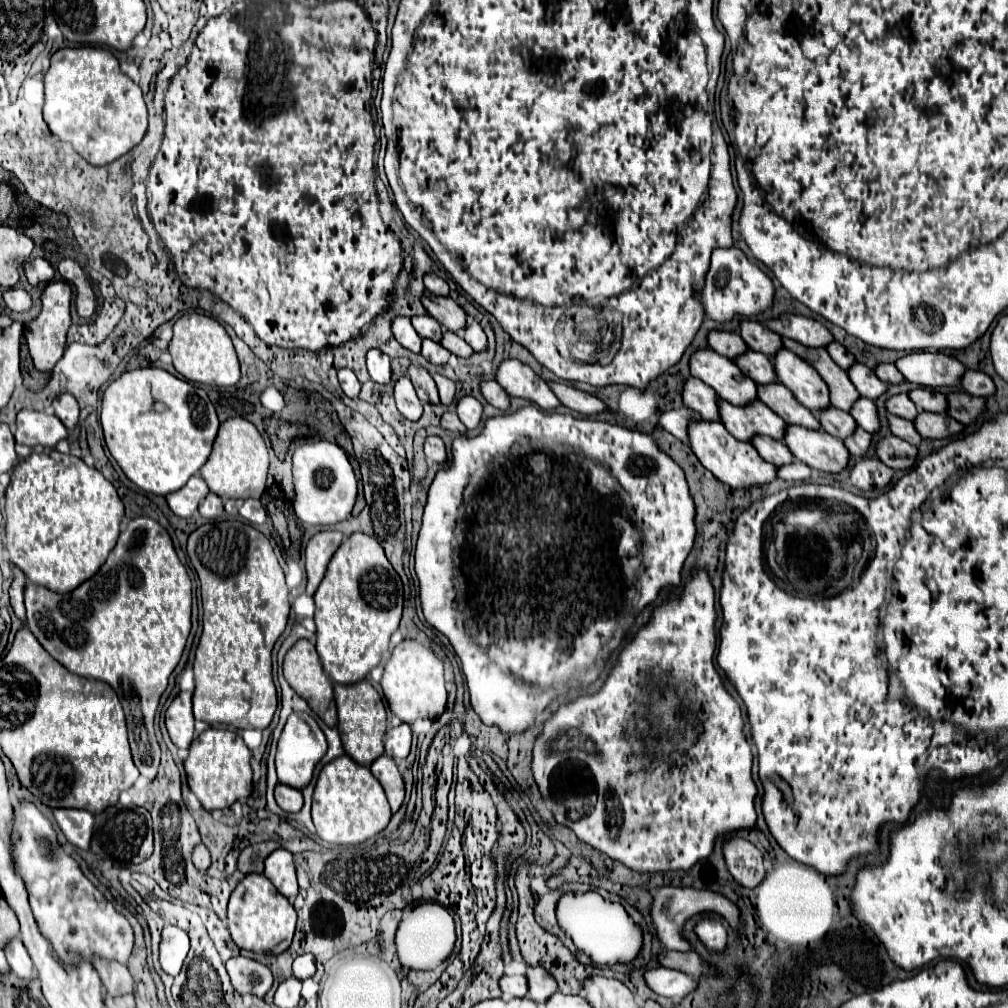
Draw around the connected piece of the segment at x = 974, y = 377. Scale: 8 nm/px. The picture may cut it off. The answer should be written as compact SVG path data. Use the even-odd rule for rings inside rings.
M966 370L960 378L960 388L972 396L990 396L994 394L994 382L990 376L978 370Z

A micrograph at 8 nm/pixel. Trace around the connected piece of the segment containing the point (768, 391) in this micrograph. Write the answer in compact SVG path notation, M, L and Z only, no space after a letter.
M770 382L770 384L758 384L758 398L776 414L780 414L780 418L784 418L784 422L788 424L800 424L804 428L810 430L820 430L820 424L816 420L816 416L804 408L790 390L786 390L784 384L780 382Z

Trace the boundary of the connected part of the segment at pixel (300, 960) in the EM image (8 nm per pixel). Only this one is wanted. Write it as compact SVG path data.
M302 954L294 960L294 976L298 980L306 980L310 976L314 976L316 972L316 960L312 958L312 954Z

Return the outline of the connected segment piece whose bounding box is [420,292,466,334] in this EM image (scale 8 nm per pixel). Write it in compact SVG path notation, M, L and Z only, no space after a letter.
M424 292L420 300L426 306L426 312L434 316L442 324L444 330L450 330L456 334L464 330L466 314L450 296L434 296L434 294L428 296L428 292Z

